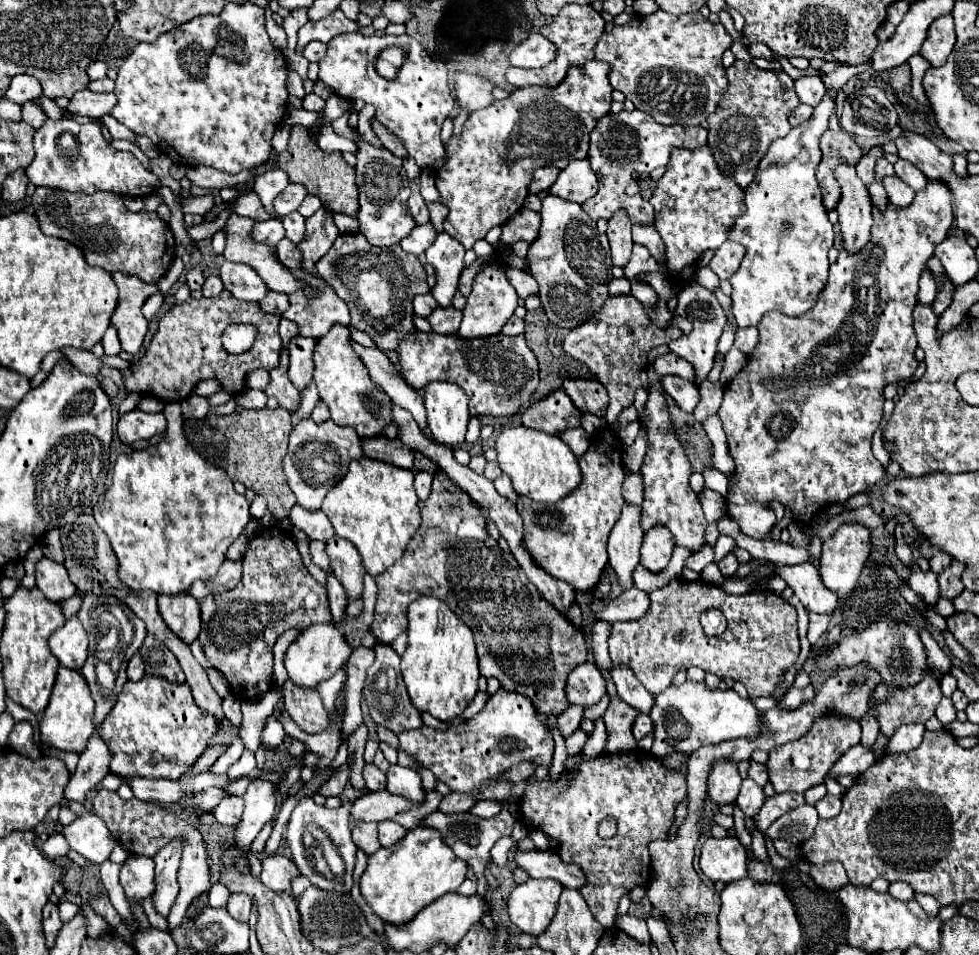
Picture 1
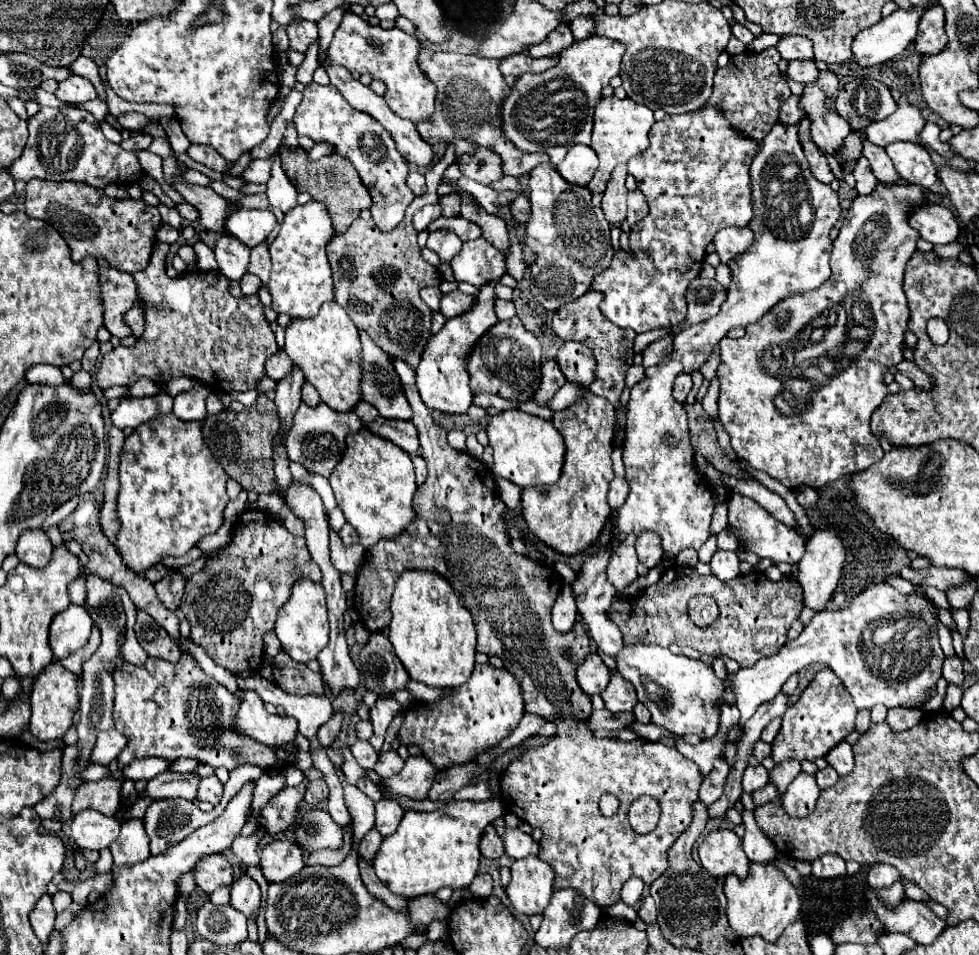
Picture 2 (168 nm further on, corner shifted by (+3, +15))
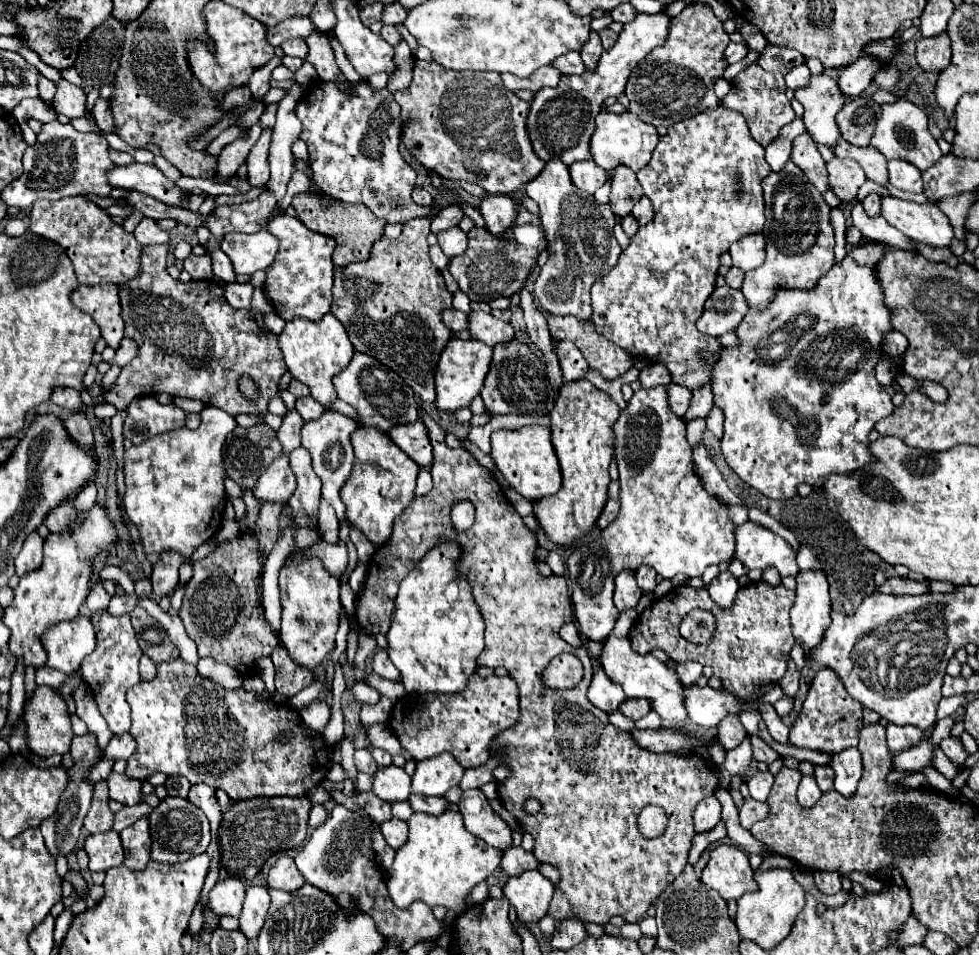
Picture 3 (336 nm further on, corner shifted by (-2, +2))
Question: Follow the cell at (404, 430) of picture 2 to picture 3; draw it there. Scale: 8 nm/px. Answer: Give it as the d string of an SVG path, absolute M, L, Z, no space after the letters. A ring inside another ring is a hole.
M421 421L409 423L409 425L399 425L387 431L387 435L395 441L397 447L401 447L401 451L405 451L417 465L421 467L429 467L433 461L433 453L431 453L431 443L429 443L429 435L425 425L421 425Z

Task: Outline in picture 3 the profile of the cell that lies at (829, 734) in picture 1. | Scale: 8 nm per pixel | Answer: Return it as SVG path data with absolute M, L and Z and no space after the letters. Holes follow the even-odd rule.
M823 669L815 675L811 683L803 709L791 727L789 743L801 749L813 749L813 751L829 753L829 755L835 755L849 747L857 747L859 729L863 725L861 709L863 707L857 705L857 701L849 697L841 679L837 679L837 673L833 673L831 669Z

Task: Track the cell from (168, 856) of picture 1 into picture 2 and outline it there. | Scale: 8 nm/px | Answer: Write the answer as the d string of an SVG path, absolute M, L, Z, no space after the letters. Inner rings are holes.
M164 798L154 800L144 816L144 826L150 836L150 852L156 856L166 848L182 842L196 828L218 818L218 810L202 812L194 800Z

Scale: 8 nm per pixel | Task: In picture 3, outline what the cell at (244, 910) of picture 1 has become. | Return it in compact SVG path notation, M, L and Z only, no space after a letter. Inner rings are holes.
M251 885L245 895L243 911L239 915L241 931L247 935L247 939L255 939L261 931L261 925L265 923L265 915L269 909L269 893L263 885Z

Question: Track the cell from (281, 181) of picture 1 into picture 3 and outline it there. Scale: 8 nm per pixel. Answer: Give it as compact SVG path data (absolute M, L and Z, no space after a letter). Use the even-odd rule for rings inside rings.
M265 129L259 137L259 141L255 143L255 147L249 151L247 157L247 165L249 165L249 183L251 187L263 189L269 183L269 161L267 161L267 153L269 153L269 143L271 143L271 129Z

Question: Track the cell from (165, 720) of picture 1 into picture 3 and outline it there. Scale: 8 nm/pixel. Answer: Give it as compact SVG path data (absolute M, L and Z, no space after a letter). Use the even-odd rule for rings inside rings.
M183 659L161 663L157 677L153 681L141 681L127 693L131 707L133 733L137 741L137 753L129 757L125 775L131 779L145 781L153 771L165 775L183 775L191 783L205 783L215 789L227 791L233 801L251 799L251 797L273 797L289 795L303 797L303 793L319 785L327 775L327 765L331 763L329 745L321 739L319 733L305 727L301 715L289 705L269 705L265 699L257 699L255 693L245 689L227 691L221 689L215 681L201 677L195 665L185 663ZM285 733L287 743L275 743L275 735Z

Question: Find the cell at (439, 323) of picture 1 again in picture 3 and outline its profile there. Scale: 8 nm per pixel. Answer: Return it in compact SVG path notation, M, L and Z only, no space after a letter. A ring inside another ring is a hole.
M471 311L469 313L467 331L471 333L471 337L477 337L479 341L483 341L491 347L497 345L497 343L511 341L515 337L515 331L509 323L505 323L501 319L495 319L493 315L483 313L483 311L479 311L479 313Z

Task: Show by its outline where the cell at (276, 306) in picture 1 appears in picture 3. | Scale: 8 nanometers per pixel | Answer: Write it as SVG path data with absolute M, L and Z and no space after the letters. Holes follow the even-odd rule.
M227 283L225 285L225 299L235 307L235 309L249 309L251 307L251 295L253 295L253 285L251 283Z

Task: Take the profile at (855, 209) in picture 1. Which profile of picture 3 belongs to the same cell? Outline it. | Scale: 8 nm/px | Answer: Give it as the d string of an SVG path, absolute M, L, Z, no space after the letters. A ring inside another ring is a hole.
M813 75L807 87L795 91L795 99L805 107L803 121L811 139L833 149L841 139L835 115L845 105L845 97L841 89L837 89L837 81L827 75Z

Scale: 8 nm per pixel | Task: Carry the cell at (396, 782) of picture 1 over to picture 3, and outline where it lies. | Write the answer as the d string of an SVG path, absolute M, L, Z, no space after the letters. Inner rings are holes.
M383 767L375 773L373 779L373 793L381 797L383 801L405 801L409 797L411 789L411 777L405 773L403 767Z

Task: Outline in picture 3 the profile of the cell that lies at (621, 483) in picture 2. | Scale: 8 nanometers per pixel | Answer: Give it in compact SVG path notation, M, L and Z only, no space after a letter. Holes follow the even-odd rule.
M609 499L607 505L605 505L605 509L603 509L603 513L601 513L601 517L599 517L599 521L597 521L597 525L599 525L601 529L605 529L605 527L617 517L619 509L621 509L621 503L615 501L615 499Z

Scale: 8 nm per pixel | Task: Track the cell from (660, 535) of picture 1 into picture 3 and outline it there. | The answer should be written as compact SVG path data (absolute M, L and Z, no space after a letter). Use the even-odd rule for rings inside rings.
M641 565L639 569L637 569L637 573L635 573L635 577L637 577L637 585L645 591L645 593L653 593L653 589L655 589L655 577L657 577L657 571L655 569L649 569L649 565Z

